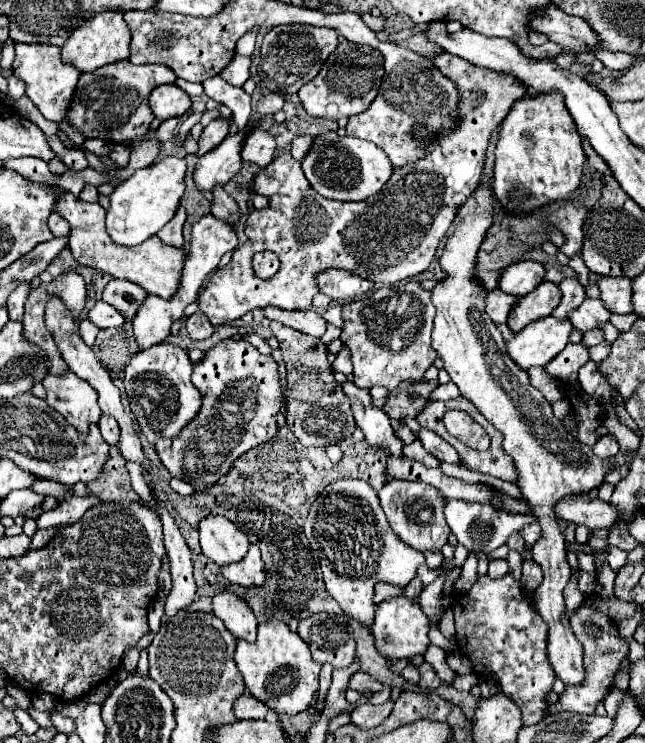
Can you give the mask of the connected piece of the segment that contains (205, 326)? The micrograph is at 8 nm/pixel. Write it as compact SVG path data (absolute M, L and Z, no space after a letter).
M195 312L193 316L189 316L185 322L185 328L191 340L209 338L215 332L215 328L209 324L209 320L205 320L205 316L201 316L201 312Z

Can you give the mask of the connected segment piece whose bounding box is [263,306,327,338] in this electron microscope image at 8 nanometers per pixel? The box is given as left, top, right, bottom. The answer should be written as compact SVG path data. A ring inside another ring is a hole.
M269 306L269 308L263 308L263 316L267 320L277 320L283 326L289 326L297 332L303 332L303 334L309 334L315 338L323 336L325 324L327 324L321 318L321 314L313 312L313 310L281 310L281 308Z

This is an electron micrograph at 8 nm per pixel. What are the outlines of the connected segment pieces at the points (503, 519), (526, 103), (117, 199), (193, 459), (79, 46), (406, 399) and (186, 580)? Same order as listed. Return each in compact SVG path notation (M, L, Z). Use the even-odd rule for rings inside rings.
M447 500L445 502L445 518L451 528L451 532L457 536L459 544L469 548L471 552L493 552L501 544L507 542L511 532L521 530L523 526L537 521L532 514L511 514L505 510L497 510L491 504L481 502L465 502L465 500Z
M557 92L527 94L517 102L513 102L509 114L501 124L495 148L493 192L507 212L527 212L553 200L567 200L573 194L573 190L581 184L583 164L585 164L585 152L581 148L581 136L577 136L573 118L565 108L565 98Z
M167 156L147 168L137 170L129 180L121 182L111 194L111 206L107 210L107 234L111 240L121 246L137 246L155 236L179 208L185 192L185 170L187 162L183 158Z
M221 340L217 346L207 350L203 358L193 366L191 382L201 392L201 410L177 436L157 440L153 446L173 478L181 478L193 484L195 490L205 490L207 486L213 486L221 476L225 476L239 456L259 444L269 442L277 434L277 416L283 412L285 400L279 384L277 362L271 356L263 356L247 340Z
M101 12L95 14L93 20L87 20L81 28L77 28L69 40L61 48L61 58L67 64L73 64L79 72L93 72L105 64L113 64L129 58L129 42L131 30L127 28L121 12Z
M421 380L421 382L405 382L391 390L383 410L391 420L401 420L401 416L415 418L427 404L429 394L437 388L437 380Z
M157 500L159 516L163 522L163 534L165 534L165 548L167 548L167 558L171 562L171 580L173 588L167 596L165 604L165 616L171 618L179 610L185 610L193 600L195 600L195 582L193 582L193 564L191 564L191 552L187 548L185 538L181 536L177 524L165 510L165 506Z

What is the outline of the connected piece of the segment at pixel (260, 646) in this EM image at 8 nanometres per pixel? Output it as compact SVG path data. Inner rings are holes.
M269 620L259 624L257 640L253 644L243 640L237 642L235 664L245 680L247 690L277 714L299 714L317 700L321 666L311 658L309 646L299 638L297 632L291 632L285 622Z

